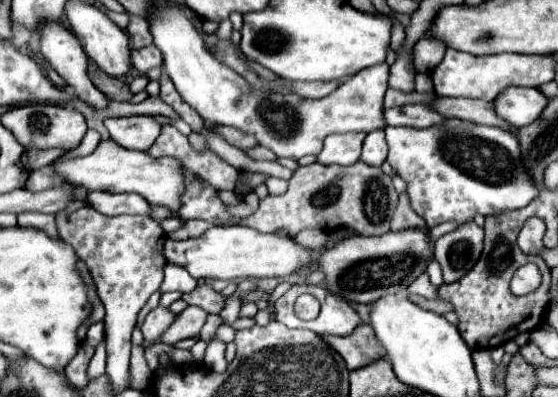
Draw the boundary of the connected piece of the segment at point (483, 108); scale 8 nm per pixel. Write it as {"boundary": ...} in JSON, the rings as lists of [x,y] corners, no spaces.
{"boundary":[[[437,97],[435,103],[431,105],[433,109],[437,109],[439,113],[443,113],[447,119],[455,117],[455,119],[463,119],[463,121],[471,121],[477,125],[493,125],[493,127],[501,127],[505,131],[511,131],[513,135],[517,135],[519,129],[511,127],[505,119],[501,119],[495,113],[495,105],[489,101],[481,101],[481,99],[443,99]]]}

